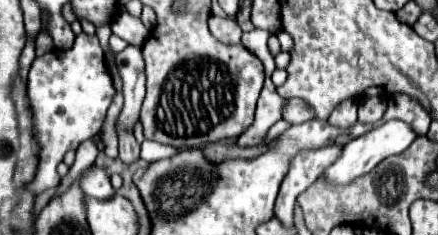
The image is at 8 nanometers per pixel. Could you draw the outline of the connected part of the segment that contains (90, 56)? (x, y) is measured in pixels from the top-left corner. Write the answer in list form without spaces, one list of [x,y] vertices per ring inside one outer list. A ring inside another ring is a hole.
[[[80,33],[72,49],[50,51],[34,59],[28,73],[28,97],[34,111],[36,141],[40,143],[40,165],[34,181],[28,185],[32,193],[40,195],[44,189],[60,183],[56,173],[58,163],[66,151],[76,151],[82,141],[100,133],[114,91],[104,51],[94,35]]]

